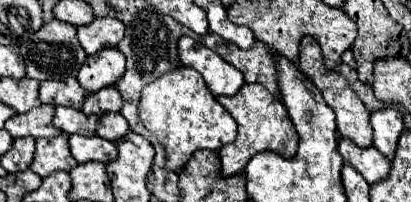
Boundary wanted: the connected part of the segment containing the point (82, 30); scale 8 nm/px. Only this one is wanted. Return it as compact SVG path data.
M95 19L89 25L83 25L77 29L77 37L81 47L87 51L87 55L93 55L105 47L117 47L117 43L123 39L125 27L119 19Z

